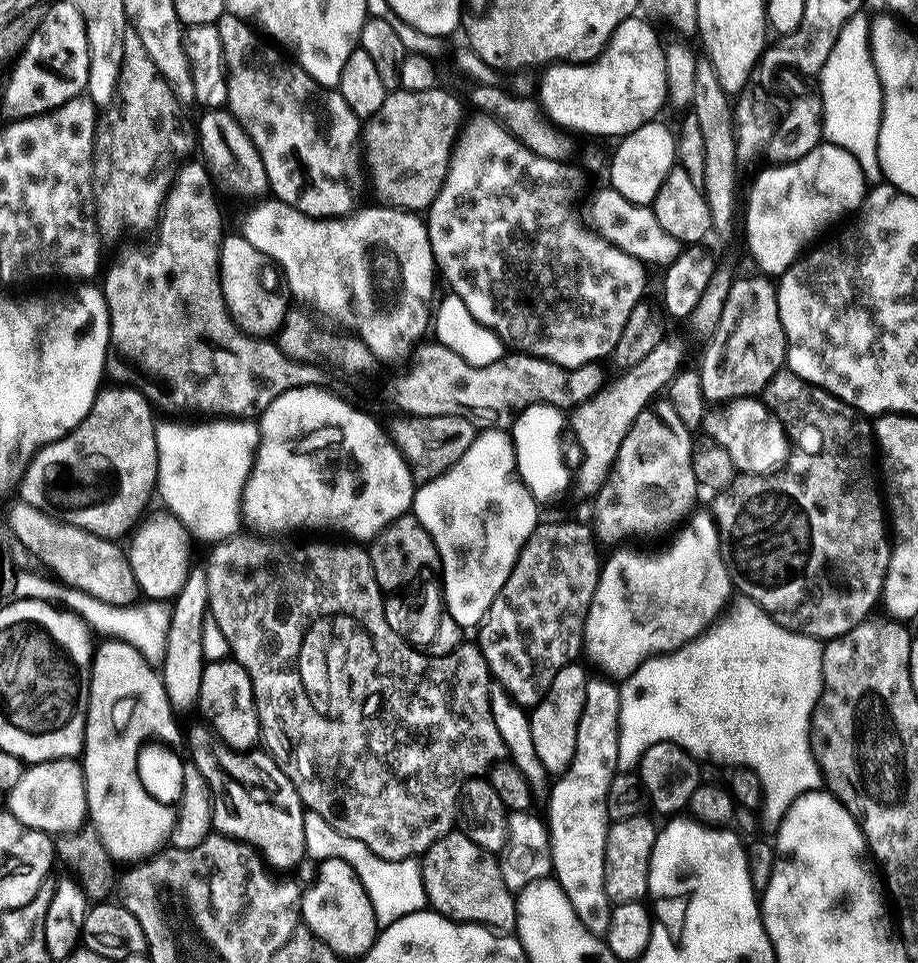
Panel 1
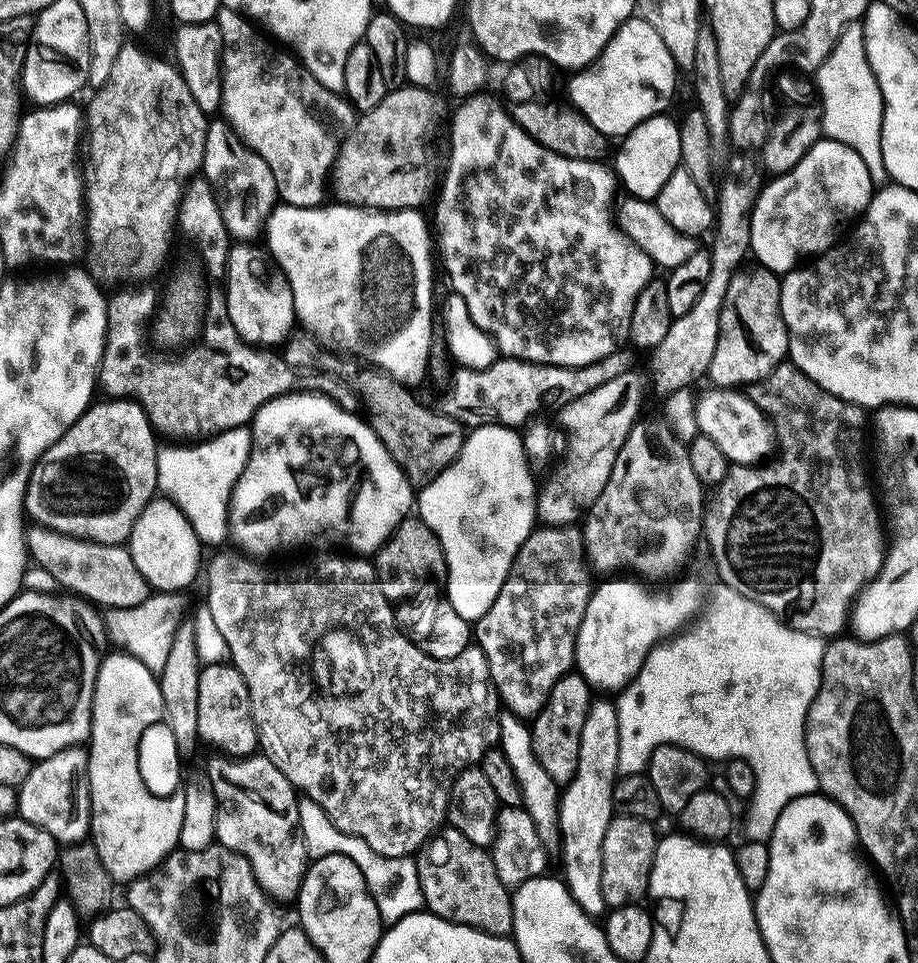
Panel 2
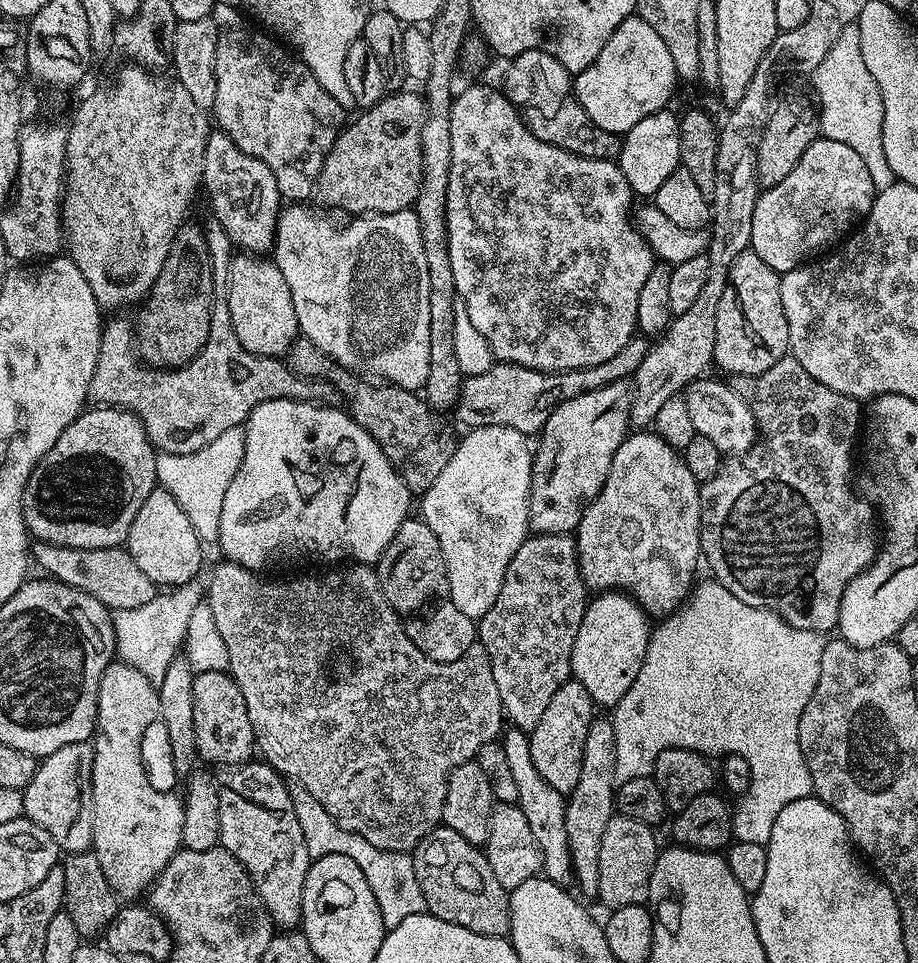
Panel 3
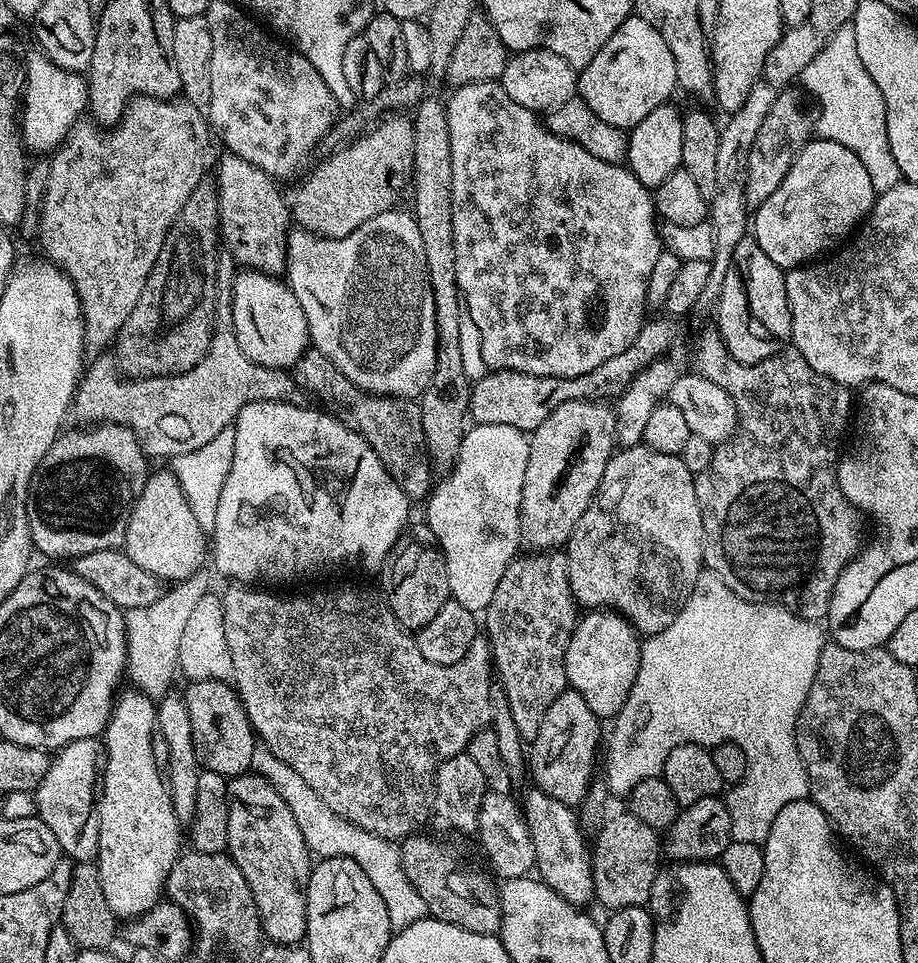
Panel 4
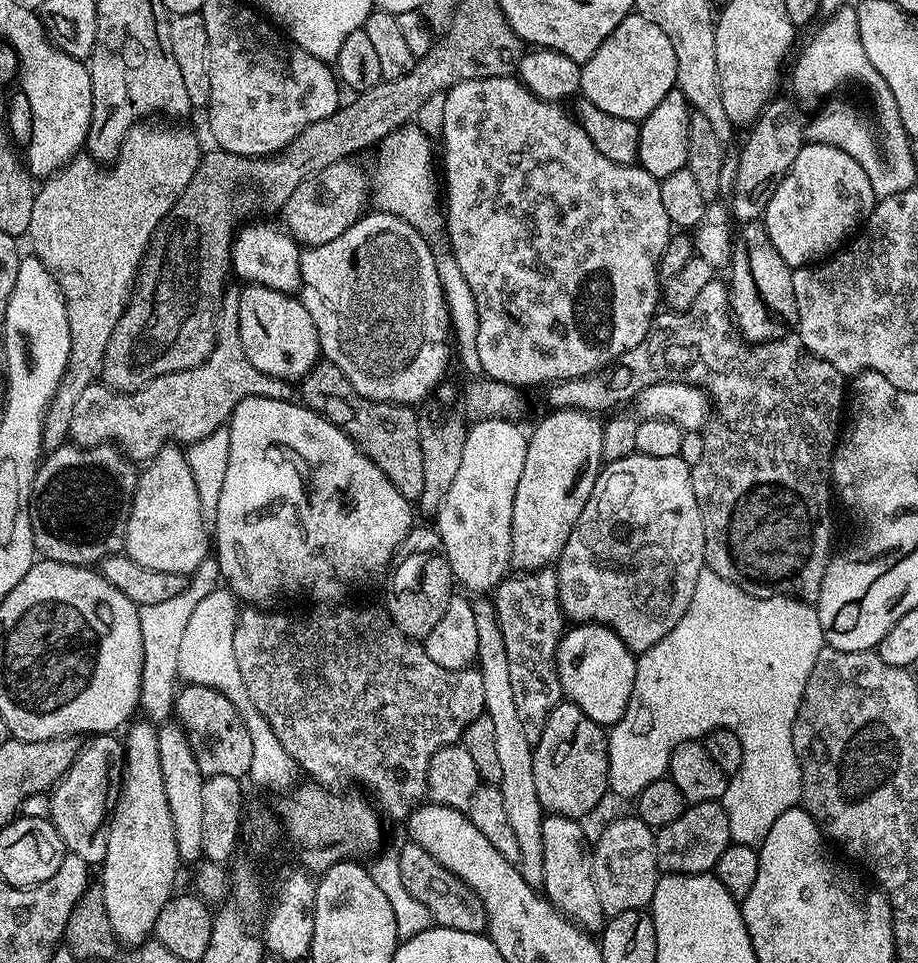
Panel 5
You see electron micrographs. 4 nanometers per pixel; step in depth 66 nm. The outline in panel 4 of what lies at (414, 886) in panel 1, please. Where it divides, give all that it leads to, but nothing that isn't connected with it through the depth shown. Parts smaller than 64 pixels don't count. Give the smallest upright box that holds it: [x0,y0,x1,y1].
[252,746,428,930]

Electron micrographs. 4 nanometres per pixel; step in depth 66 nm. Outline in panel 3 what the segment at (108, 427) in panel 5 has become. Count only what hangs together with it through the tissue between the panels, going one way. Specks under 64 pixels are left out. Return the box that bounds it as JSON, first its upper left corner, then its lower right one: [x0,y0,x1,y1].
[88,290,341,456]

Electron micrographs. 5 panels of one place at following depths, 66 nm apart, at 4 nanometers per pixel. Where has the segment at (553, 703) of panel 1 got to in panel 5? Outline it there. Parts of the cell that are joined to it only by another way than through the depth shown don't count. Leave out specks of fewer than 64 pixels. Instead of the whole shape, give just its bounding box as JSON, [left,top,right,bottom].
[532,702,609,821]

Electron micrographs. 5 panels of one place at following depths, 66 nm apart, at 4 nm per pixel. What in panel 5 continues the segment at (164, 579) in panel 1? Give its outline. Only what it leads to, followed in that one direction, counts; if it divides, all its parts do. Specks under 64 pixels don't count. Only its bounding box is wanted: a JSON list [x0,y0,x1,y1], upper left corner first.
[124,446,210,574]

